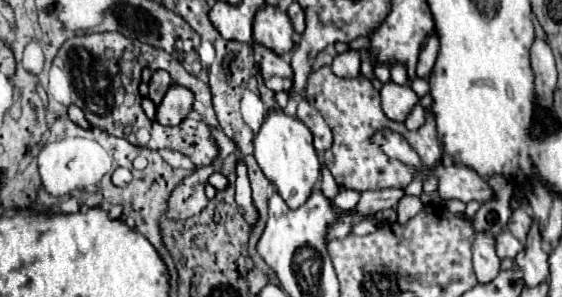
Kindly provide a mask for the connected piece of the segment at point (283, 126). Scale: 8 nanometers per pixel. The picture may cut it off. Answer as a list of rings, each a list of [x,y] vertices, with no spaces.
[[[272,110],[266,116],[258,136],[254,138],[254,156],[264,176],[276,186],[278,194],[292,210],[302,206],[306,198],[312,194],[312,190],[318,186],[322,164],[312,146],[312,132],[298,118],[290,118],[286,114]]]

